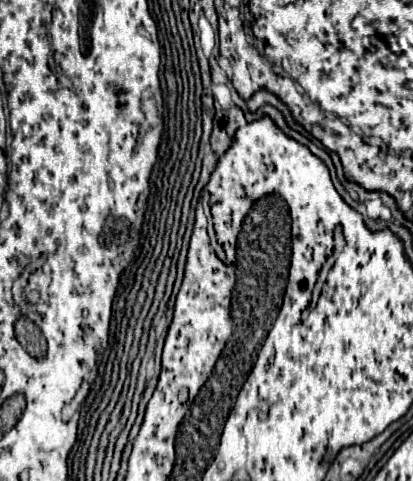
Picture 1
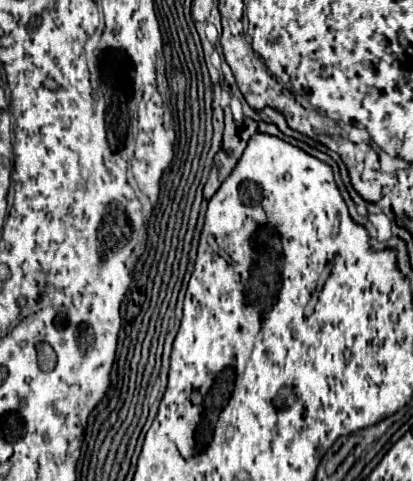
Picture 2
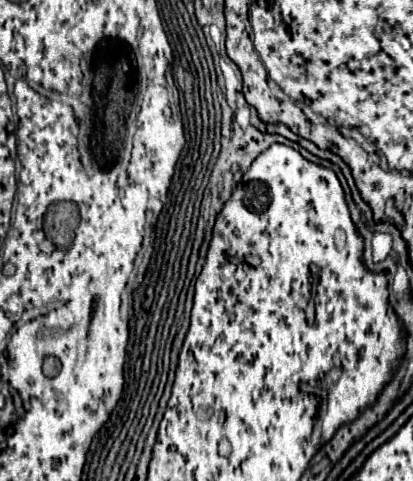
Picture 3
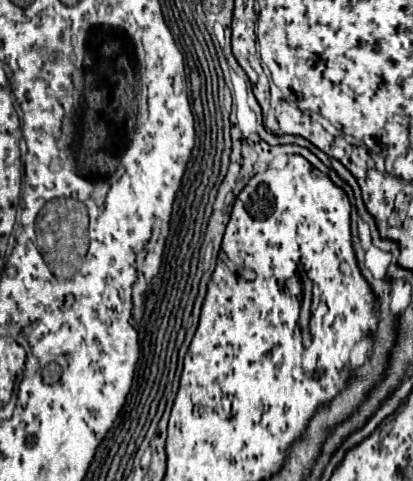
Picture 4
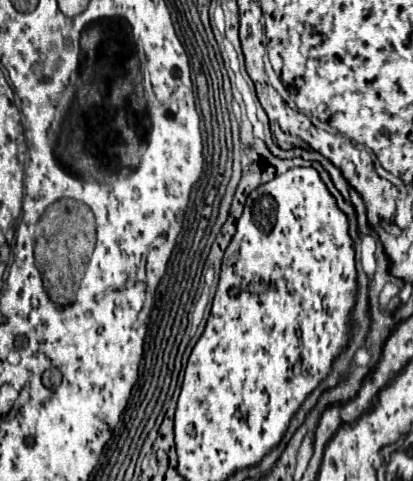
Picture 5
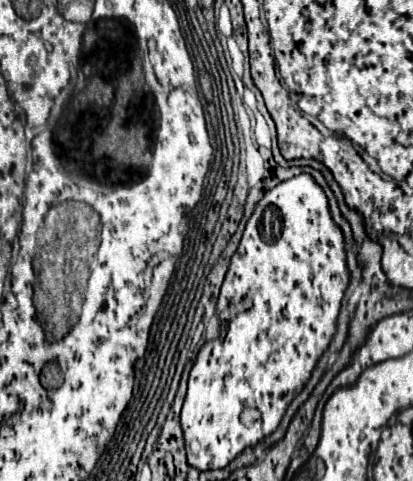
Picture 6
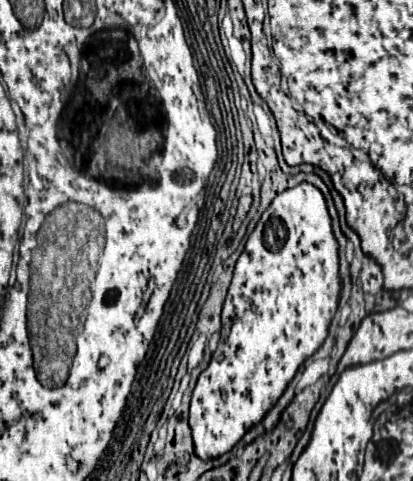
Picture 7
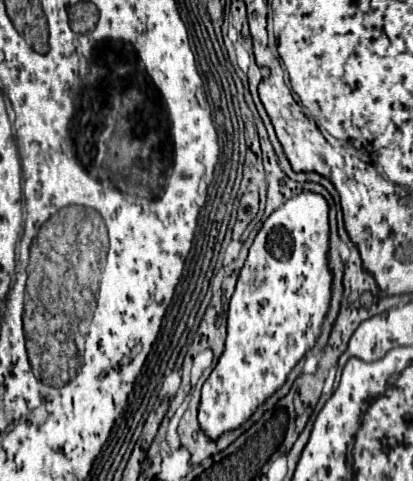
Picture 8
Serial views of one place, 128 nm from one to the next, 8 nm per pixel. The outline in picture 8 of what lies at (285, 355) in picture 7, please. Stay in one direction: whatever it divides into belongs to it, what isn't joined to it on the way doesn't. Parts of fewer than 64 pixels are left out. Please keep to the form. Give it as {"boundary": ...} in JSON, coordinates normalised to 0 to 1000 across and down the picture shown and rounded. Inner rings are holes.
{"boundary":[[[726,399],[722,407],[692,416],[644,453],[630,482],[620,486],[552,636],[552,699],[542,732],[494,794],[484,819],[479,881],[513,919],[523,919],[542,898],[586,886],[630,840],[639,840],[668,811],[678,811],[678,802],[688,802],[702,769],[765,715],[780,669],[799,640],[804,611],[794,491],[794,420],[780,403],[765,399]]]}

